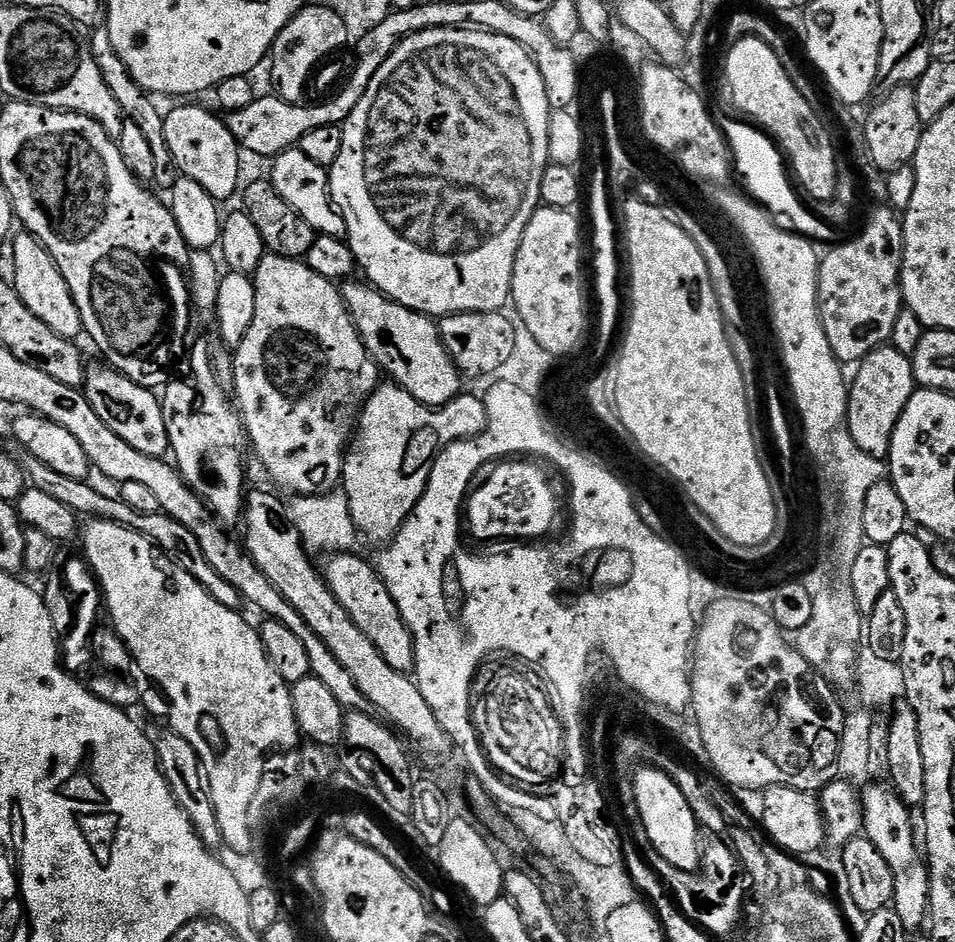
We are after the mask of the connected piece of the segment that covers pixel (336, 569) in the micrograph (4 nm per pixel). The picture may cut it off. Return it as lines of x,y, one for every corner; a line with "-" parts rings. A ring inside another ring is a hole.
344,550
339,554
327,557
328,565
323,565
322,575
328,581
328,588
338,598
340,605
350,614
354,626
374,642
378,654
394,666
394,670
407,672
416,671
416,643
390,594
390,590
384,585
380,573
376,571
371,563
368,564
360,556
352,556
351,551

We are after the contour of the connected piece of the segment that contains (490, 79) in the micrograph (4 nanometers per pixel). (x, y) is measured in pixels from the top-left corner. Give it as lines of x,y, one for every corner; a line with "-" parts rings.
435,28
434,30
422,30
418,34
410,34
406,39
399,41
395,50
390,54
390,58
386,58
386,62
382,62
382,66
378,66
378,74
374,74
370,86
366,86
366,94
362,94
358,106
354,106
354,110
348,115
348,119
344,121
342,125
344,129
342,154
338,154
338,162
332,164
328,173
328,185
332,191
332,202
340,209
340,213
344,215
344,221
348,227
346,243
352,249
352,256
356,259
359,271
362,270
368,275
365,276
367,283
371,284
377,292
383,292
389,300
394,300
410,310
423,312
425,316
433,318
449,316
455,312
501,311
505,307
503,304
507,305
512,295
514,258
518,254
518,246
522,242
522,234
526,230
526,222
530,222
530,218
542,204
540,198
542,174
550,163
548,158
548,131
550,130
550,118
553,111
553,108
548,105
548,99
546,98
546,82
542,82
542,74
538,70
534,58
521,44
514,42
514,38
506,38
502,34
485,32
482,28

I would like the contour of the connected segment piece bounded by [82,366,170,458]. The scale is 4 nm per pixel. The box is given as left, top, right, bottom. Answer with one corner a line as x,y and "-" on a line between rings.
89,367
82,385
84,397
90,406
94,406
94,414
98,414
98,418
102,418
102,422
106,422
106,426
110,426
110,430
122,438
122,442
130,442
134,450
142,450
142,454
147,456
167,457
170,449
161,397
153,389
135,384
115,368
103,367

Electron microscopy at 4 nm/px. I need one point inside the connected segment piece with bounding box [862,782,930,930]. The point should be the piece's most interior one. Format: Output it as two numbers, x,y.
887,822

